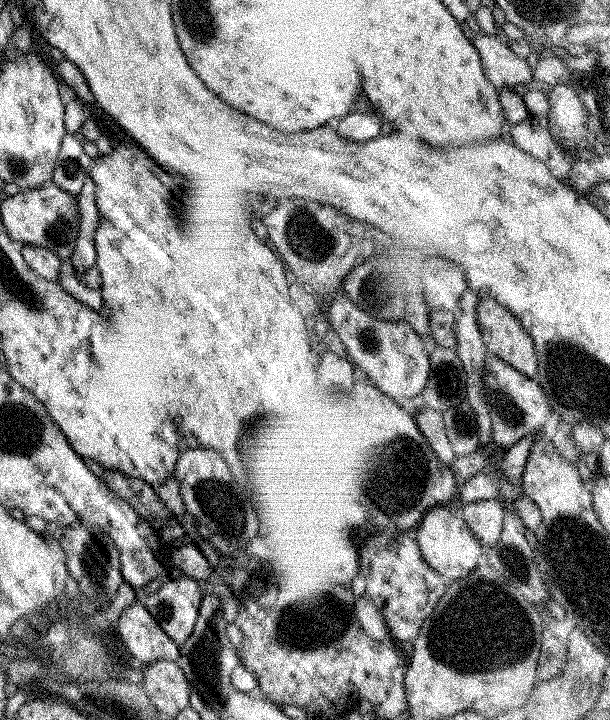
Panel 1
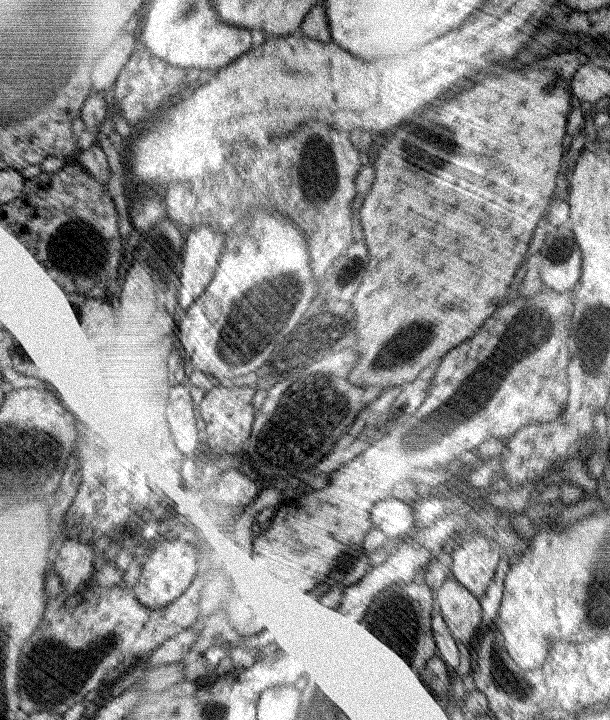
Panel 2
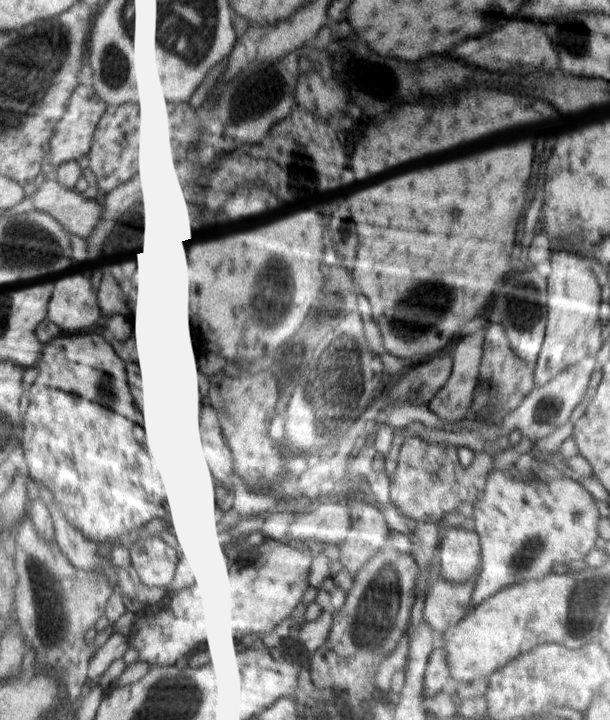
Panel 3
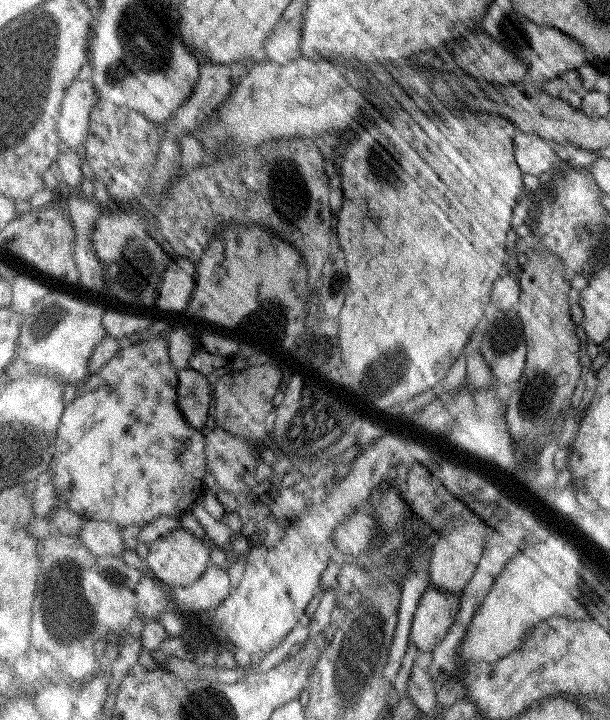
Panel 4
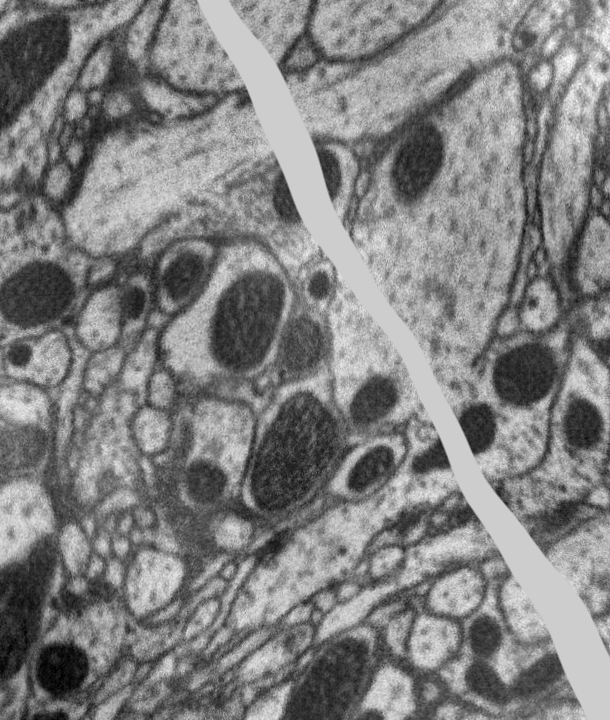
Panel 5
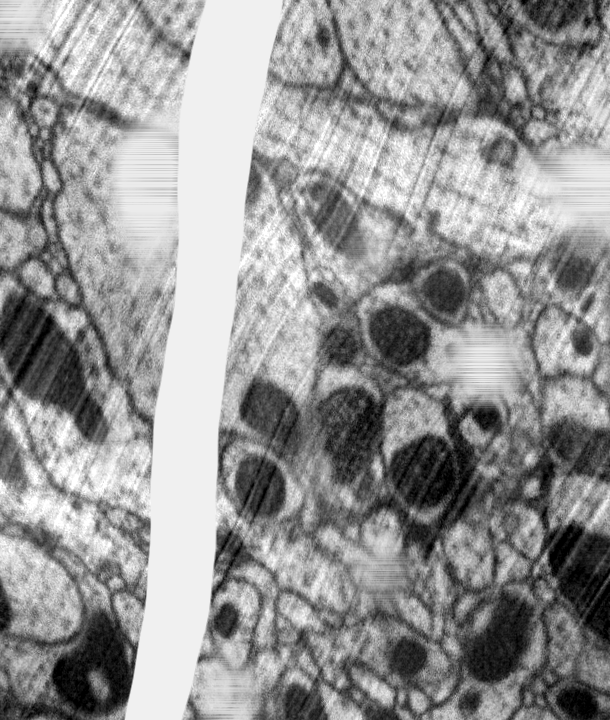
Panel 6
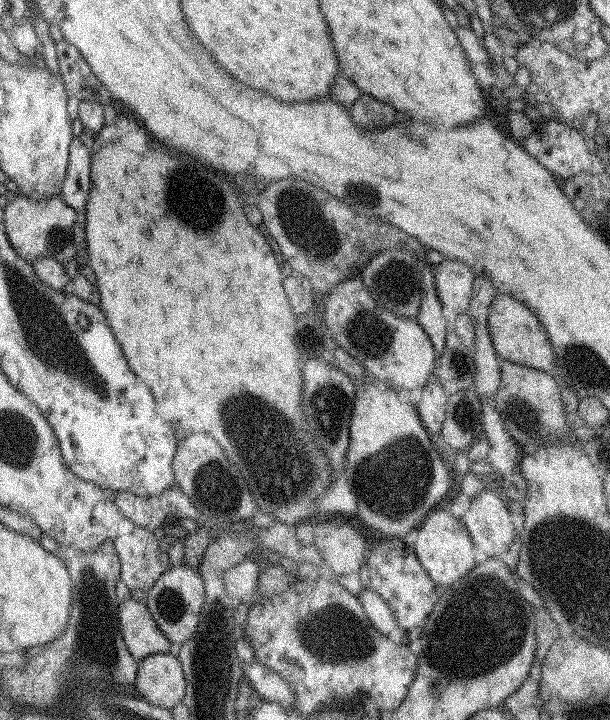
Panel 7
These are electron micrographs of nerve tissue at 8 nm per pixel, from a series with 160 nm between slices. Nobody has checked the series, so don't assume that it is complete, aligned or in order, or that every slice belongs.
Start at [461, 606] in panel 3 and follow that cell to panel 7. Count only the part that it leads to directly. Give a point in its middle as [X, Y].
[159, 680]

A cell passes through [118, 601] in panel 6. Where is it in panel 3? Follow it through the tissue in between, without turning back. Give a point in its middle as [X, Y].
[460, 551]

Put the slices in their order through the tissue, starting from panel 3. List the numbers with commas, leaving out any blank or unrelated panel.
3, 4, 2, 5, 6, 7, 1

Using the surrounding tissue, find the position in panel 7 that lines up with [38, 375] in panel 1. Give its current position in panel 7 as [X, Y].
[26, 383]

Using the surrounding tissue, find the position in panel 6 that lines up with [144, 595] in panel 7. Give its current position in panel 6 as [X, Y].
[133, 597]

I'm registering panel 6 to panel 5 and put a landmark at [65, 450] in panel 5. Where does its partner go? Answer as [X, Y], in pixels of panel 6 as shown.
[543, 458]

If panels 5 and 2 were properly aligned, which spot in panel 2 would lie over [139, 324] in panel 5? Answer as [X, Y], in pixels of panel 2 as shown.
[169, 312]

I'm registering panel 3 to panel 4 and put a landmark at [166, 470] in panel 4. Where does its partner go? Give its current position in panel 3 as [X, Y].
[135, 471]

